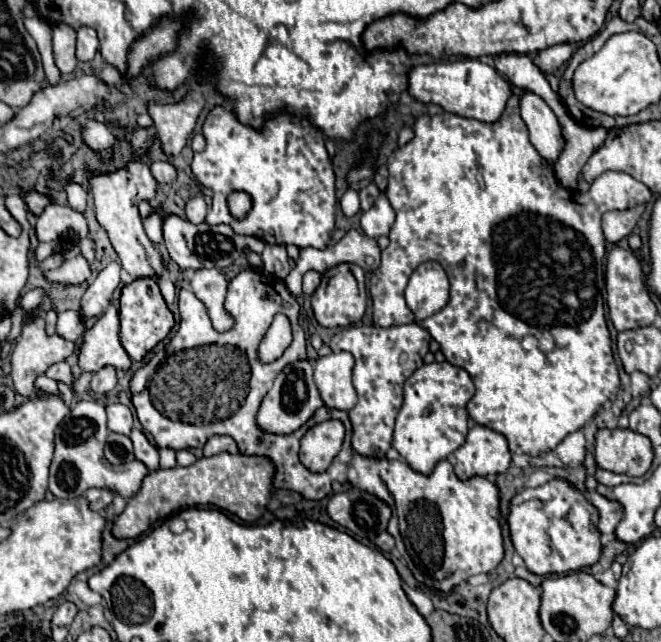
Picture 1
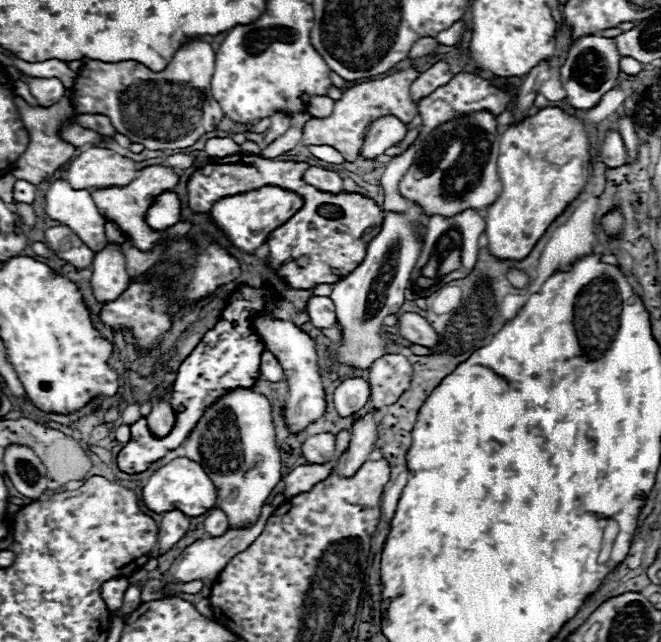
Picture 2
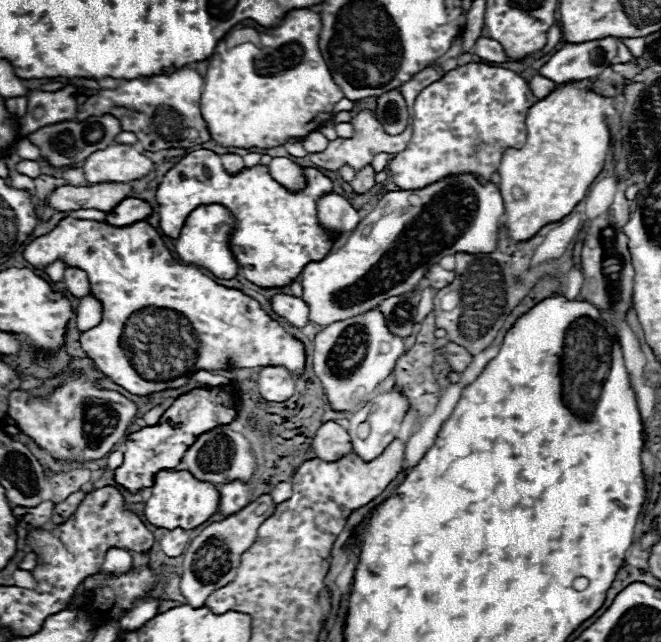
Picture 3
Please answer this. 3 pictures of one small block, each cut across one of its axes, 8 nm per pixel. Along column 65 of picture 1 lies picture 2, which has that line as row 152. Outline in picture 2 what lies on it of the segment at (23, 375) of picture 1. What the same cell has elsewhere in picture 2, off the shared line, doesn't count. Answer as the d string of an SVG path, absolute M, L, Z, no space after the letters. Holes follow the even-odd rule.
M410 66L406 70L398 70L398 72L382 78L382 80L368 80L362 84L348 86L342 92L342 100L334 102L334 112L330 118L310 118L308 120L308 124L304 126L302 142L306 146L310 146L310 144L332 146L344 156L344 160L354 162L362 150L366 130L376 118L390 114L390 116L396 116L404 124L412 122L412 118L416 116L416 104L410 98L410 86L418 76L420 76L420 72L416 72Z

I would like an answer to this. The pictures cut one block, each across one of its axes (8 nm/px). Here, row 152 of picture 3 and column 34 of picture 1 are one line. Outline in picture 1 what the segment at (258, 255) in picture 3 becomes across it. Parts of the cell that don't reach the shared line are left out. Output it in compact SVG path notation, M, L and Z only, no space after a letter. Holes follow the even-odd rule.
M32 190L32 192L26 192L26 194L24 194L24 202L26 202L28 212L32 212L34 216L40 216L42 210L44 210L48 204L52 204L52 198L46 196L46 194L40 194L40 192L36 192L36 190Z

